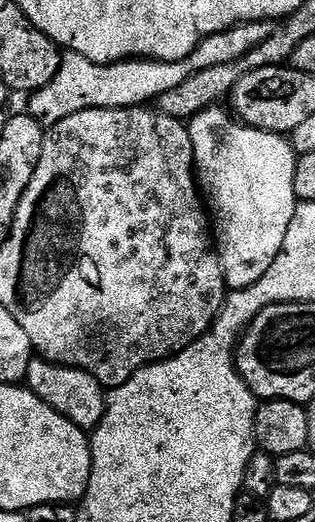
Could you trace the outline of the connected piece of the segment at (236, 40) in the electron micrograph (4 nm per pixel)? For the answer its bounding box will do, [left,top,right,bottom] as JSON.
[26,22,274,128]

